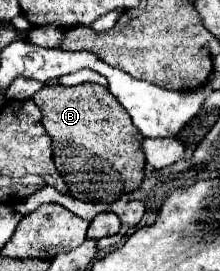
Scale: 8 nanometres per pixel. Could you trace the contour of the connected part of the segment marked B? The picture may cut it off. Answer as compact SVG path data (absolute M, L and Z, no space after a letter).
M45 84L33 102L45 112L45 130L53 140L53 160L69 194L85 202L113 202L143 182L143 136L119 100L99 84Z

